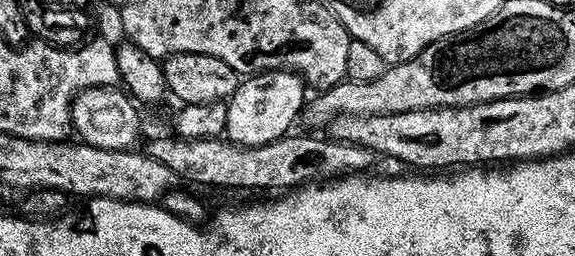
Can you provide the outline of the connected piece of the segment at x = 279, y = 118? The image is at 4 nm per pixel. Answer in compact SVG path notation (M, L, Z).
M273 70L260 77L261 84L245 82L227 100L229 125L227 136L230 141L240 142L246 148L258 148L274 144L290 131L305 104L307 85L296 71Z

